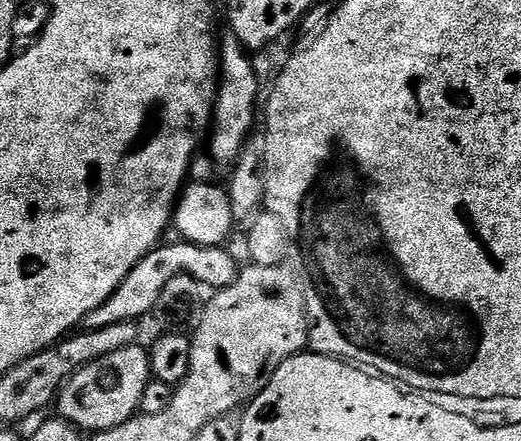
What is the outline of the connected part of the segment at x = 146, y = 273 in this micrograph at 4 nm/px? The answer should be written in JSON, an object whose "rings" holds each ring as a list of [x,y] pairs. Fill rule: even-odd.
{"rings":[[[184,240],[170,245],[158,245],[147,255],[143,255],[143,259],[139,259],[139,263],[131,267],[127,279],[123,279],[123,283],[119,283],[119,287],[115,287],[115,291],[85,317],[84,328],[98,329],[111,327],[111,323],[140,322],[141,317],[156,310],[159,295],[163,295],[163,287],[167,287],[167,283],[171,283],[171,279],[175,279],[175,275],[180,273],[191,275],[201,286],[213,291],[227,287],[237,278],[239,272],[239,264],[237,265],[236,259],[227,250],[228,248],[222,246],[193,245]]]}

